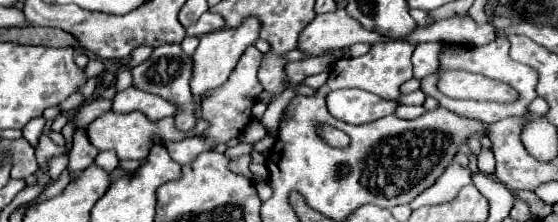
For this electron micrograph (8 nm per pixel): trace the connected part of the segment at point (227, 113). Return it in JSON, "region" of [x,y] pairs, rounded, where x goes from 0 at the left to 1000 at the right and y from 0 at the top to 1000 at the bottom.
{"region":[[[450,207],[439,225],[439,243],[432,252],[428,288],[421,297],[421,315],[414,324],[410,360],[392,387],[389,405],[375,405],[364,423],[360,441],[360,532],[367,550],[375,550],[375,577],[357,604],[357,613],[342,613],[342,622],[328,622],[324,640],[317,649],[299,649],[296,667],[303,676],[303,703],[321,730],[324,748],[328,739],[339,739],[342,721],[349,721],[355,694],[367,685],[367,676],[382,676],[385,649],[396,649],[396,640],[410,640],[414,622],[425,622],[439,577],[443,559],[450,550],[450,486],[457,477],[464,423],[471,414],[468,378],[464,378],[464,351],[461,351],[461,315],[464,315],[464,288],[468,288],[468,261],[471,243]]]}

